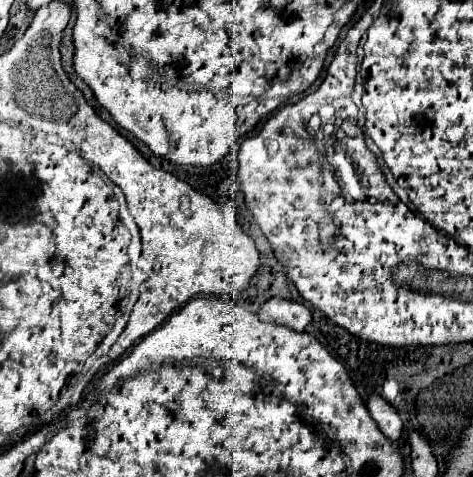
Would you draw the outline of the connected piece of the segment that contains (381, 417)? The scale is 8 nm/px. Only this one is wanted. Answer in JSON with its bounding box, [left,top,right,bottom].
[367,392,403,440]

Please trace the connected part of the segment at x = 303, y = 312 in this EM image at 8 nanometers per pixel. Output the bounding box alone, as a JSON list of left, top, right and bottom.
[259,298,311,332]

